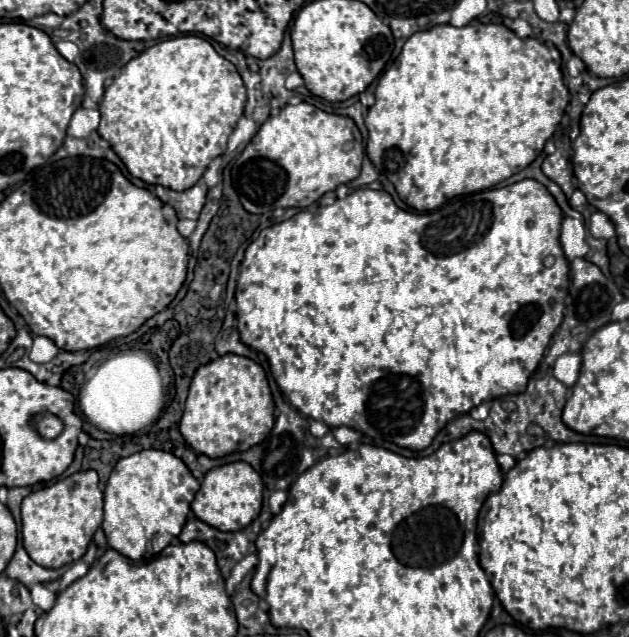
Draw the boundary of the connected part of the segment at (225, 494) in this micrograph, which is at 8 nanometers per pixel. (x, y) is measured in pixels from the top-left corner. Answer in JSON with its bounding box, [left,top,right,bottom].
[191,461,263,531]

